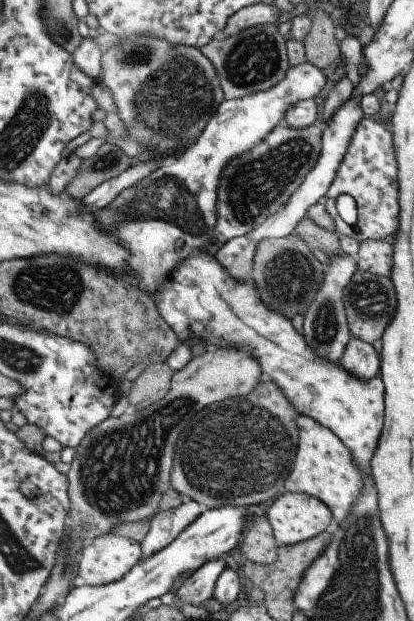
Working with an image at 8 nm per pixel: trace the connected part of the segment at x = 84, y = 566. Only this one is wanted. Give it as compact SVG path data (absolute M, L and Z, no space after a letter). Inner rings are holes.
M106 534L96 538L80 554L78 565L79 581L91 586L103 586L121 580L143 559L140 540Z

